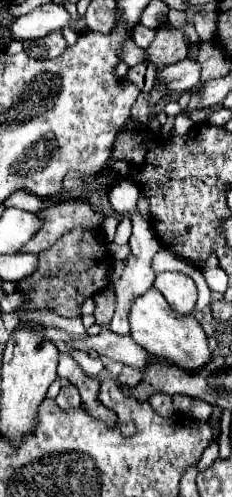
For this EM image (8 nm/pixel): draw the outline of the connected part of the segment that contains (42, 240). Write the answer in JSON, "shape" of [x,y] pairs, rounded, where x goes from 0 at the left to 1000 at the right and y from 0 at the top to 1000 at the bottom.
{"shape":[[[323,402],[323,406],[280,406],[280,410],[228,410],[203,419],[159,423],[151,431],[177,431],[194,439],[194,455],[142,471],[142,479],[108,491],[108,503],[91,507],[134,507],[168,511],[228,495],[280,467],[297,467],[323,455],[435,455],[444,435],[375,406],[375,402]]]}

